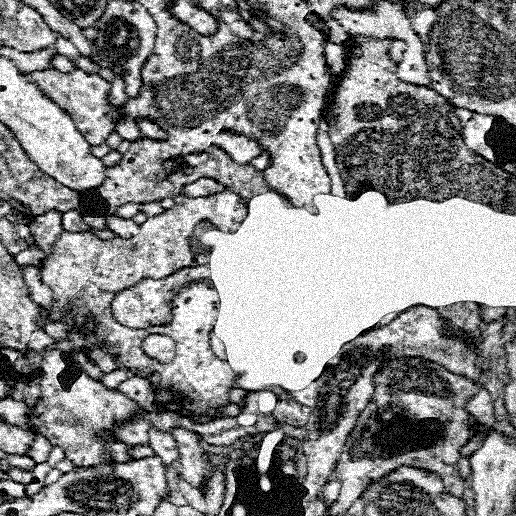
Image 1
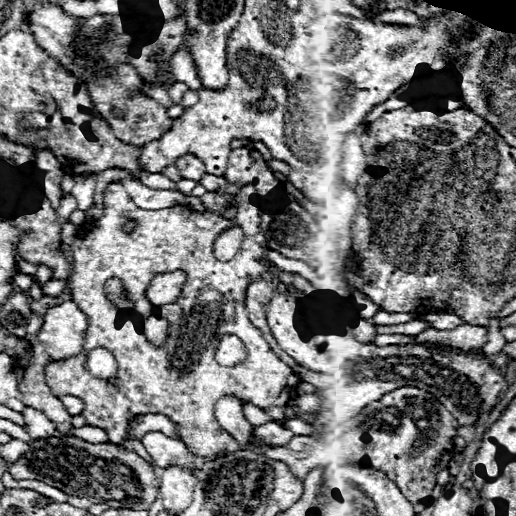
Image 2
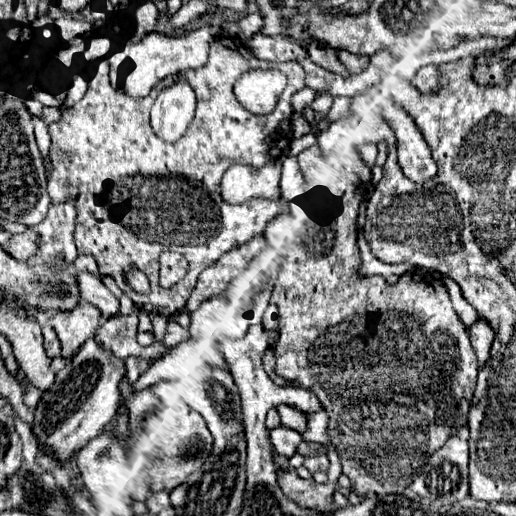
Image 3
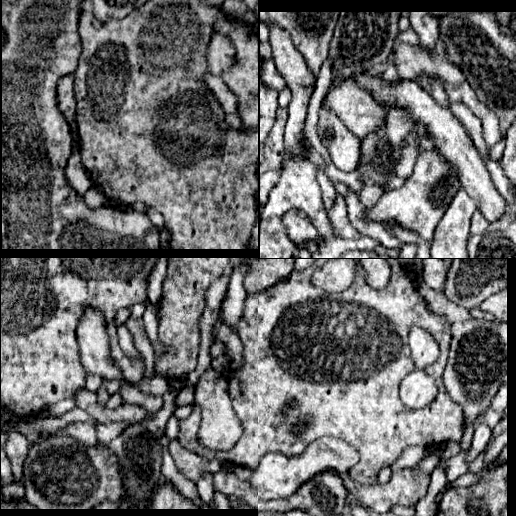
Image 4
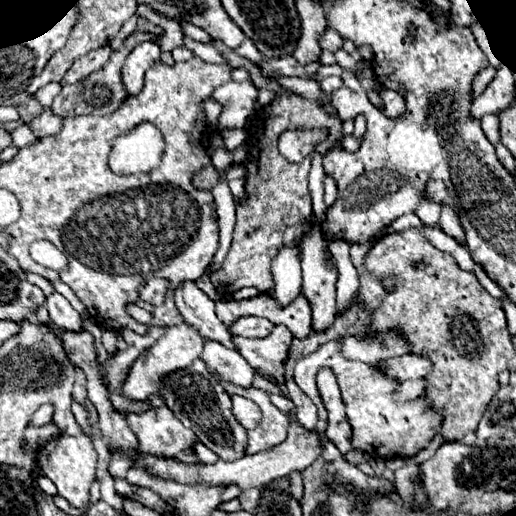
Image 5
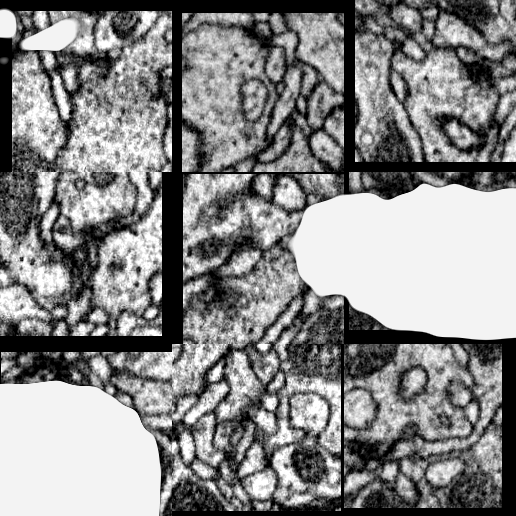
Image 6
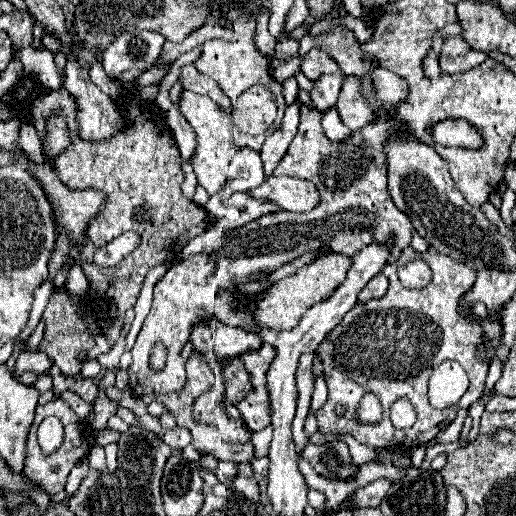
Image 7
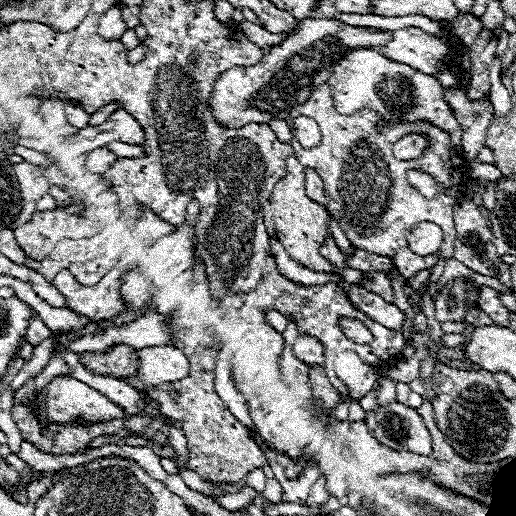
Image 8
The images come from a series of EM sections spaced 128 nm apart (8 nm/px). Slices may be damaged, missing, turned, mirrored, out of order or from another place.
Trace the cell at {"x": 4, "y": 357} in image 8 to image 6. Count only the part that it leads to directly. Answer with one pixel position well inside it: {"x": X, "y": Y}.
{"x": 119, "y": 27}

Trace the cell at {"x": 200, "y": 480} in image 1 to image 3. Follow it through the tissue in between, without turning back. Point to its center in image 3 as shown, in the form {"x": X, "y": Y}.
{"x": 24, "y": 244}

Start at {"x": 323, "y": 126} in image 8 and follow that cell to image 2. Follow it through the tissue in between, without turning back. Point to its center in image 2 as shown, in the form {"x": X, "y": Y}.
{"x": 182, "y": 379}

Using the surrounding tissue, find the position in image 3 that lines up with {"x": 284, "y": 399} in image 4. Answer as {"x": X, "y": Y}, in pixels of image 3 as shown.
{"x": 190, "y": 138}

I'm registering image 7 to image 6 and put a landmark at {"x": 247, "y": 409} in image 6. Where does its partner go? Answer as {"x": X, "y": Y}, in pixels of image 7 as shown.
{"x": 281, "y": 411}

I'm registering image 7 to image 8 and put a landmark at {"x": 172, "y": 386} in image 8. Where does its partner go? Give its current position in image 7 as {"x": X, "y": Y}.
{"x": 139, "y": 238}

